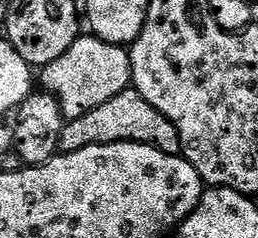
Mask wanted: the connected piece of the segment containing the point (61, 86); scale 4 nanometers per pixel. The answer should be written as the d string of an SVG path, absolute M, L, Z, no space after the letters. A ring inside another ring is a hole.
M93 36L78 37L60 60L52 60L52 64L40 70L41 89L58 101L66 120L84 116L84 112L92 112L100 104L108 104L112 96L127 90L131 82L129 49Z

